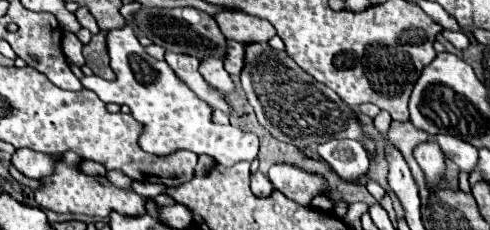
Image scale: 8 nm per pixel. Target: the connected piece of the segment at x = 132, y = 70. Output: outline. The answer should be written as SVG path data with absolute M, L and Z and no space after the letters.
M128 24L120 30L110 30L106 34L108 54L112 62L112 70L116 72L114 82L106 82L96 76L84 76L80 82L84 88L96 92L102 102L126 104L132 116L144 124L144 132L140 138L142 150L158 156L166 156L174 150L186 148L196 154L210 154L218 164L232 166L240 160L252 162L258 154L258 138L252 132L244 132L234 126L220 126L212 122L212 108L202 102L186 84L172 72L172 68L164 60L156 60L146 54L144 46L138 42L134 34L134 26Z

